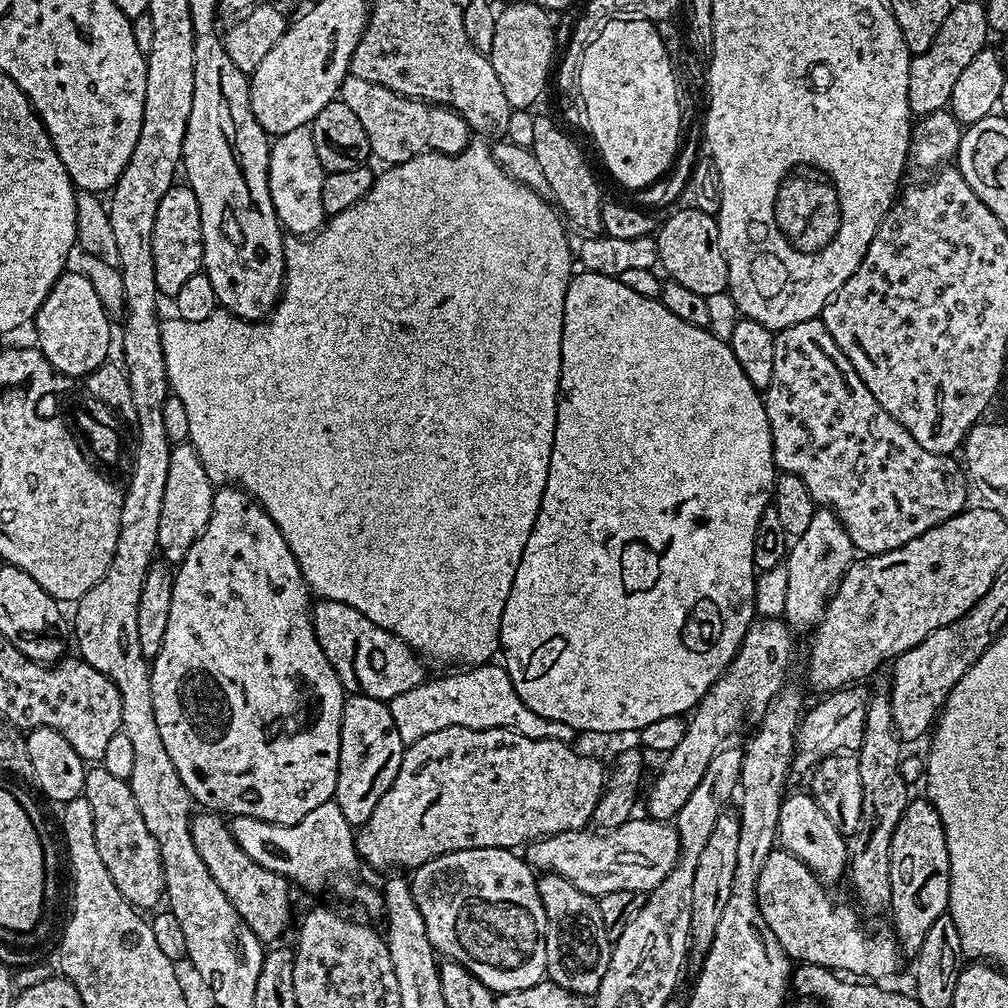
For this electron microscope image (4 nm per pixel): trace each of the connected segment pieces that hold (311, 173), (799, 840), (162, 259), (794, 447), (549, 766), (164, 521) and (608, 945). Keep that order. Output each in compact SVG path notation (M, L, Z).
M311 127L290 130L271 141L268 150L270 198L281 225L291 235L307 238L319 232L325 223L322 210L322 182L325 175L322 162L318 162L318 150L314 150Z
M807 791L792 792L785 795L780 804L779 843L783 851L796 856L806 867L820 879L821 884L833 886L840 879L845 879L848 867L848 840L838 825L830 822L822 814L822 806Z
M177 182L158 202L158 214L154 218L154 282L161 297L174 298L190 278L202 272L204 267L204 243L202 242L202 214L198 210L198 198L187 183Z
M817 318L798 322L798 326L783 328L781 332L775 333L775 338L774 378L770 378L770 386L763 389L762 392L766 406L766 418L770 422L772 457L780 472L794 474L798 478L802 478L802 482L806 482L806 490L810 490L810 494L816 499L817 505L832 509L832 513L842 522L846 534L850 534L857 553L873 556L879 552L889 552L895 548L901 548L906 542L918 538L918 534L926 534L926 530L936 528L954 514L964 511L969 503L968 488L970 492L970 484L966 479L965 469L959 463L956 465L952 461L951 455L939 456L936 452L922 450L922 446L918 446L918 442L914 442L912 435L890 414L886 414L886 410L882 410L878 398L874 398L874 394L870 394L870 390L866 390L866 382L862 382L862 378L858 378L854 366L846 358L846 354L842 354L840 344L834 342L834 338L826 330L823 319Z
M446 726L446 730L438 730L434 734L426 734L426 738L418 738L418 742L407 745L402 758L402 766L398 766L398 774L394 782L390 782L390 790L382 794L378 806L374 806L374 814L366 823L359 825L356 832L356 854L372 868L392 868L388 870L415 870L428 860L438 858L442 854L450 854L458 850L482 850L483 848L519 849L543 836L553 836L563 832L579 832L591 821L594 806L598 806L598 798L606 787L606 768L592 756L579 756L572 744L563 744L557 740L535 740L522 734L514 734L514 730L470 730L466 726Z
M191 442L173 443L170 474L166 474L166 494L162 494L162 518L158 518L157 549L169 564L178 566L186 558L190 546L206 530L212 513L214 485L206 474Z
M545 872L536 881L538 898L542 902L542 910L546 910L546 958L548 959L547 979L553 984L562 986L573 992L575 996L595 997L598 986L602 986L602 978L606 975L606 966L610 966L613 941L608 939L602 926L602 910L599 899L574 886L566 878L553 872Z

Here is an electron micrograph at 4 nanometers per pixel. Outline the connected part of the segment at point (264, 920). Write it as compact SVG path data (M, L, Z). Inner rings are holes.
M204 810L193 815L192 837L194 847L198 849L198 854L202 862L206 862L206 870L210 870L214 882L218 882L222 894L230 898L230 906L238 910L242 922L250 926L252 931L261 942L279 941L280 935L288 928L288 923L292 920L292 912L288 909L288 888L289 881L284 877L274 874L274 870L266 870L266 866L258 866L238 842L234 842L231 827L226 823L223 815L211 810Z

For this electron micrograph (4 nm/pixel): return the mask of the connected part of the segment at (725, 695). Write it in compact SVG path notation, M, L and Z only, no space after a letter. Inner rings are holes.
M757 618L746 630L735 658L728 663L728 669L713 682L710 690L696 705L688 720L688 729L682 742L667 753L664 769L656 776L656 785L648 796L647 815L653 820L671 821L682 810L682 805L694 786L702 782L706 766L719 748L725 747L728 740L744 724L749 716L752 722L758 722L770 706L770 702L780 693L789 679L788 667L792 664L792 639L783 619L765 620Z

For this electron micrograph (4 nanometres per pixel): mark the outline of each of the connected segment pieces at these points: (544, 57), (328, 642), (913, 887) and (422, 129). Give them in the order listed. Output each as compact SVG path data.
M535 2L512 4L509 8L501 7L494 22L494 46L490 59L498 82L506 94L506 102L513 109L531 109L531 104L540 100L540 95L548 88L548 75L553 75L552 59L557 59L556 32L552 29L549 9L539 8Z
M320 598L311 605L310 611L318 646L322 646L326 662L334 666L334 674L338 674L345 693L387 702L424 683L425 661L416 649L399 640L393 632L382 630L382 626L370 622L366 614L358 614L354 606Z
M927 798L909 799L890 842L890 928L905 957L911 958L920 953L930 925L947 913L951 869L952 859L938 810L934 810Z
M350 74L342 82L338 99L350 106L350 110L354 110L354 115L361 120L366 130L368 151L375 159L377 156L381 160L381 165L410 162L410 158L422 156L425 152L456 156L470 143L468 124L453 108L403 96L394 90L386 90L386 86L366 82L366 78Z

